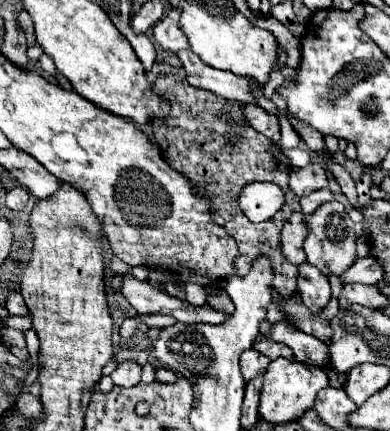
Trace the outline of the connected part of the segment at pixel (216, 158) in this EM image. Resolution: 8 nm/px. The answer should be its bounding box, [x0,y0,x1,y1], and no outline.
[152,68,298,294]

